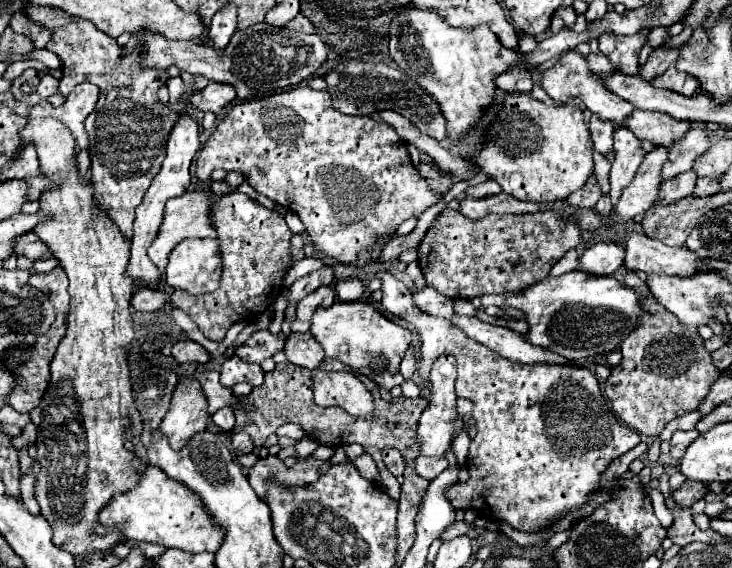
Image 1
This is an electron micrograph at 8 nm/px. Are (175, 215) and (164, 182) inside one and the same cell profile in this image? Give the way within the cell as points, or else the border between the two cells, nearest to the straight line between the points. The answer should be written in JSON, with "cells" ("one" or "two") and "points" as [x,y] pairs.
{"cells":"two","points":[[149,245],[156,238],[157,229],[160,229],[161,219],[165,214],[166,202],[172,198],[183,196],[189,191]]}

